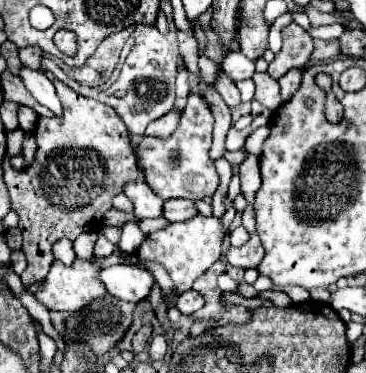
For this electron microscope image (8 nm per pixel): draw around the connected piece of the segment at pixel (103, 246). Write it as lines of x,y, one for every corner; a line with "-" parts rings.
99,231
97,235
99,235
99,237
97,237
97,243
95,243
95,255
97,255
97,257
105,257
105,255
111,255
111,253
115,251
115,245
113,245
113,243
109,243
109,241
105,239
103,231

